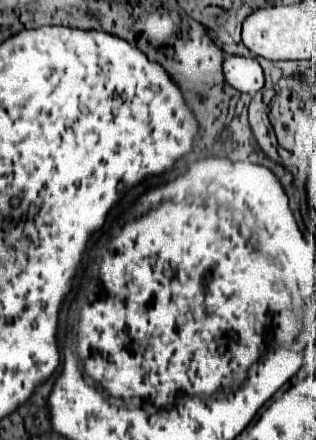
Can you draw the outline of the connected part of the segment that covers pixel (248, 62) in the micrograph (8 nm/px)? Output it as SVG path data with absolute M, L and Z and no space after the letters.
M225 55L223 75L227 83L241 93L255 95L263 87L263 69L253 57Z

